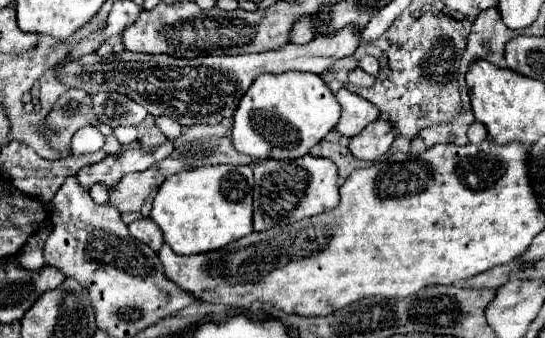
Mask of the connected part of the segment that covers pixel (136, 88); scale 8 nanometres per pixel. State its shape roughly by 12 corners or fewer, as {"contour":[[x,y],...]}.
{"contour":[[353,26],[263,54],[123,50],[57,66],[87,94],[119,92],[181,126],[229,118],[259,74],[323,74]]}

